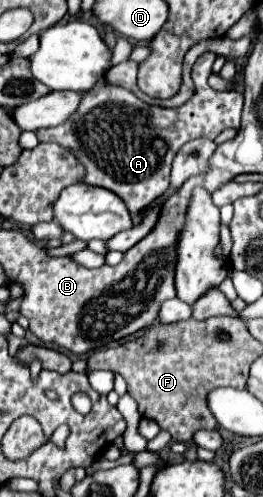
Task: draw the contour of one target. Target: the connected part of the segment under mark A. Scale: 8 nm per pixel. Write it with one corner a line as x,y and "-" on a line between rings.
203,53
195,65
193,65
193,81
197,85
195,95
181,107
175,109
161,109
155,105
147,105
143,103
139,97
135,97
133,93
129,93
123,87
107,87
103,83
103,79
99,79
99,83
95,85
95,89
83,97
77,113
65,121
59,127
51,127
51,129
39,129
37,137
43,143
57,143
65,149
69,149
83,165
85,165
85,183
89,185
99,185
105,187
113,193
117,193
127,209
131,213
141,213
145,207
149,207
155,199
159,199
161,195
165,195
169,191
169,177
171,177
171,163
175,159
175,153
179,153
179,149
193,139
199,137
207,137
207,139
215,139
221,131
233,127
239,129
241,125
241,111
243,111
243,93
239,91
213,91
207,85
207,77
211,75
211,65
215,61
215,53

